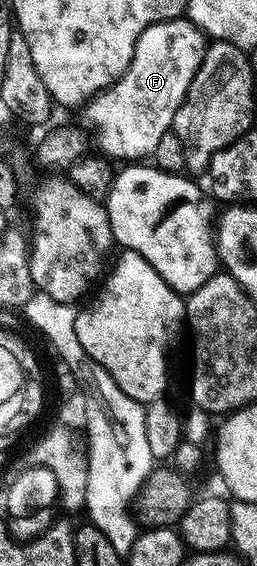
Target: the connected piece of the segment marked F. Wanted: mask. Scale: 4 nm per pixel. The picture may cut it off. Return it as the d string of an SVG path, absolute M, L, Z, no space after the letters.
M187 18L163 20L142 30L130 66L86 105L88 120L96 127L95 143L100 143L99 151L105 157L116 162L140 162L155 153L162 134L172 127L205 47L204 31Z

